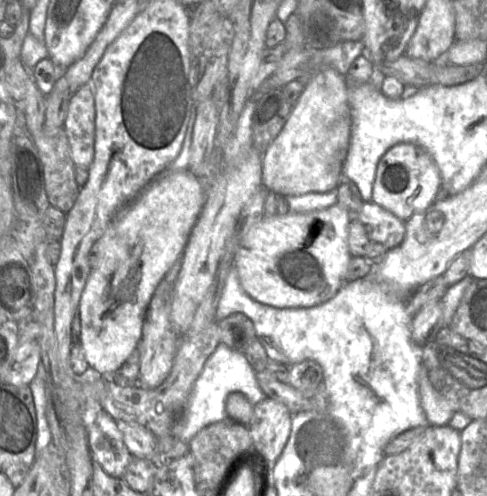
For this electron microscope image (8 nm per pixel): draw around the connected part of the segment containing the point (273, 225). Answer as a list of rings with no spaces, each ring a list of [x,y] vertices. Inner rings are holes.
[[[338,203],[319,211],[263,217],[242,237],[234,256],[234,267],[243,290],[254,300],[275,308],[309,308],[335,297],[346,283],[352,257],[348,247],[352,217]]]

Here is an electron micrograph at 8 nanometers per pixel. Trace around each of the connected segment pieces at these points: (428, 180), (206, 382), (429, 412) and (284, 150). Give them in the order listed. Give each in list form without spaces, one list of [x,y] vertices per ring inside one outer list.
[[[402,142],[393,145],[380,158],[372,188],[372,202],[406,222],[434,202],[440,185],[440,172],[431,155],[416,144]]]
[[[219,343],[215,351],[207,359],[203,370],[194,383],[188,408],[181,423],[173,433],[158,438],[159,456],[171,449],[173,443],[183,441],[187,444],[192,438],[206,426],[230,419],[226,411],[226,399],[233,392],[240,392],[246,396],[253,405],[261,402],[267,396],[261,389],[253,370],[243,353],[231,350],[224,343]]]
[[[422,367],[418,377],[418,391],[421,407],[431,426],[449,425],[455,411],[448,401],[439,396],[431,385],[426,368]]]
[[[322,66],[307,79],[303,94],[293,106],[279,135],[262,156],[262,185],[266,192],[277,195],[324,193],[336,188],[342,177],[350,140],[351,111],[346,77],[329,66]]]

